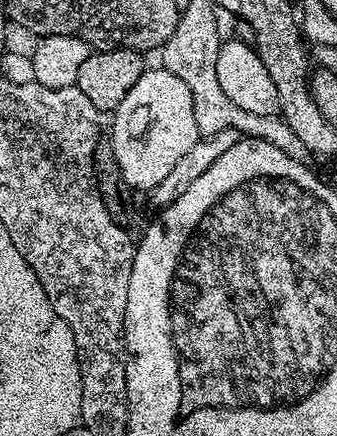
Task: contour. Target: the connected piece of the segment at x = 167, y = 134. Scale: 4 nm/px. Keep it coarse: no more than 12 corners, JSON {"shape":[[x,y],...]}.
{"shape":[[165,69],[128,89],[108,131],[147,193],[200,138],[192,93]]}

